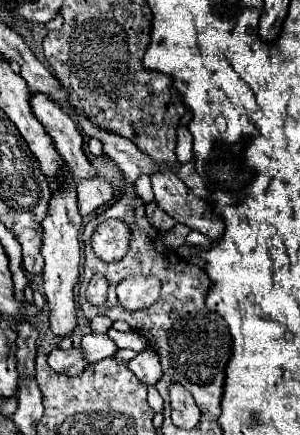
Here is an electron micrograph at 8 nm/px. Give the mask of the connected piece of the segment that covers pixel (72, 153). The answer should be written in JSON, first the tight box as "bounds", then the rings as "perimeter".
{"bounds":[30,93,96,181],"perimeter":[[[34,93],[30,97],[30,107],[34,117],[44,125],[48,135],[54,139],[56,151],[74,173],[74,181],[96,177],[94,167],[90,165],[90,161],[82,151],[84,137],[78,131],[72,117],[54,101],[50,101],[44,93]]]}

